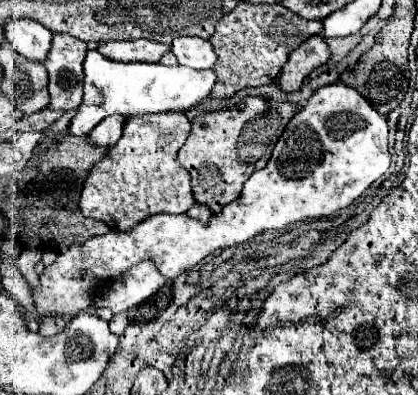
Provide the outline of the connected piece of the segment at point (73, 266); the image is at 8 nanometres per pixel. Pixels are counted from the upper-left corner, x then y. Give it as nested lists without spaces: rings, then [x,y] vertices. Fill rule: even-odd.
[[[342,82],[324,86],[288,122],[268,166],[256,170],[244,184],[240,198],[224,206],[220,214],[210,216],[208,224],[186,214],[154,214],[130,232],[110,230],[104,236],[88,238],[84,244],[72,244],[72,250],[44,268],[40,284],[32,288],[36,312],[72,316],[86,308],[92,310],[90,304],[100,286],[120,280],[132,266],[146,260],[154,262],[166,280],[174,280],[216,250],[238,246],[266,230],[282,230],[294,222],[332,216],[362,196],[388,166],[388,124],[384,116]]]

